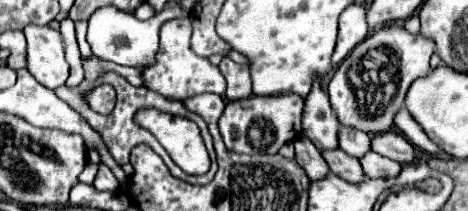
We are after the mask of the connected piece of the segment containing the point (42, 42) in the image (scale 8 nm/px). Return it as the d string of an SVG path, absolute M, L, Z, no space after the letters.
M30 24L24 28L28 42L28 70L50 90L64 86L70 64L64 58L64 42L58 30Z

